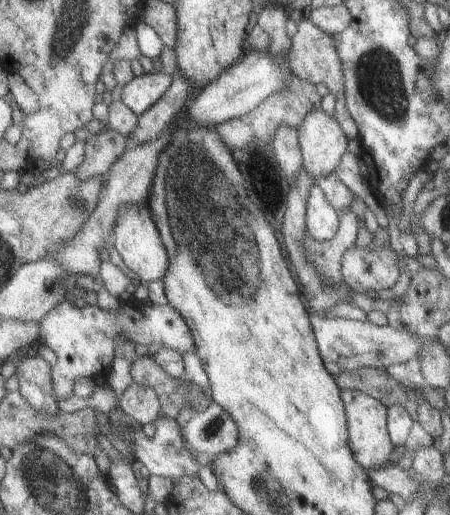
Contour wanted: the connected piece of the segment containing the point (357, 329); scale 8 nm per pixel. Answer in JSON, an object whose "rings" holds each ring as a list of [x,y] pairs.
{"rings":[[[311,310],[309,316],[319,356],[333,378],[341,373],[363,367],[386,369],[389,365],[402,363],[418,356],[420,338],[405,328],[396,330],[389,325],[371,324],[367,320],[327,319]]]}

